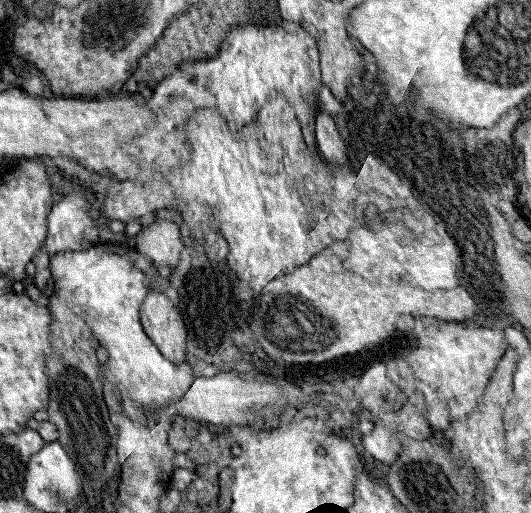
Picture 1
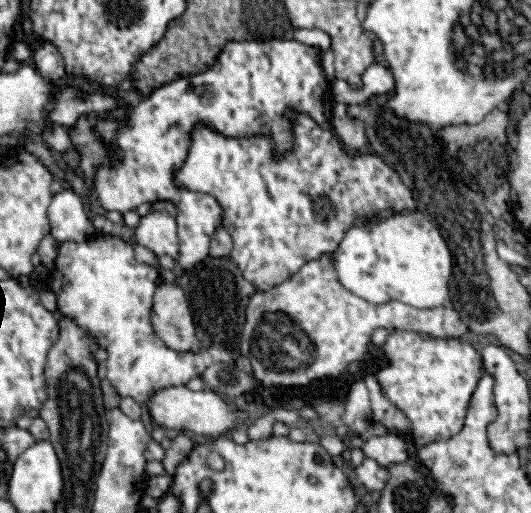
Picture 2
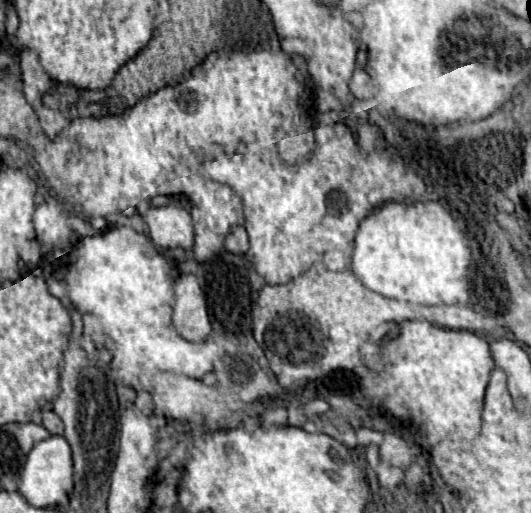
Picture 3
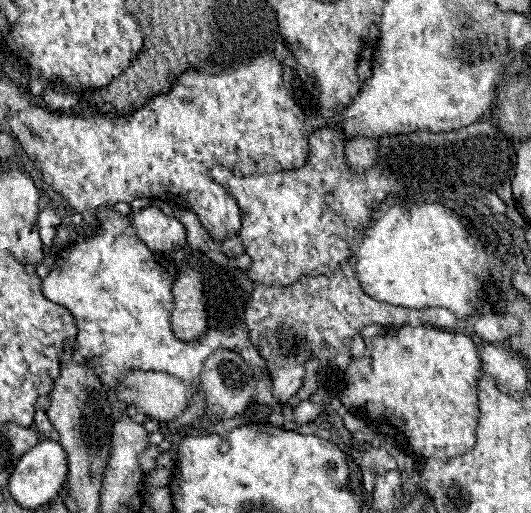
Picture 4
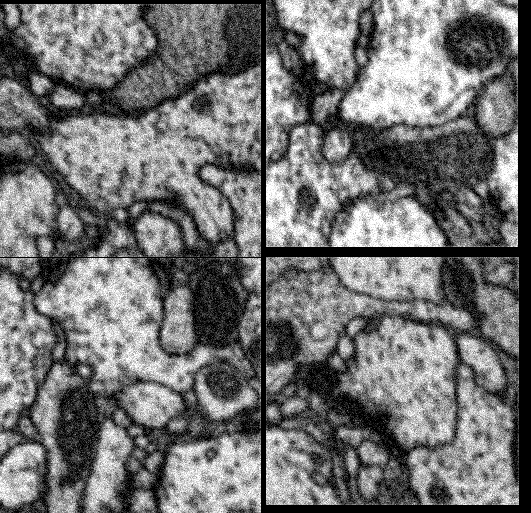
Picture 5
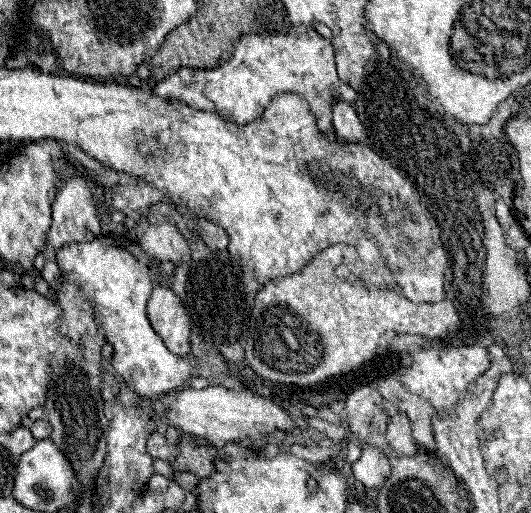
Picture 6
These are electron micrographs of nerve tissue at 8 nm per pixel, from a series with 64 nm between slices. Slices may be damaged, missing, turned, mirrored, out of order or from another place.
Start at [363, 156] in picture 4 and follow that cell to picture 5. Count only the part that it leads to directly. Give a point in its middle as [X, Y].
[337, 145]

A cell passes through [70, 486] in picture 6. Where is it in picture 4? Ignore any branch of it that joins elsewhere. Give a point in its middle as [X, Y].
[40, 476]

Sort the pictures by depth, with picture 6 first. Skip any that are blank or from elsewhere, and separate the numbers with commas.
6, 1, 2, 3, 5, 4

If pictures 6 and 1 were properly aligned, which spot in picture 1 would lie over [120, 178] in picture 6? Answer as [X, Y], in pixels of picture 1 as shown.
[124, 187]

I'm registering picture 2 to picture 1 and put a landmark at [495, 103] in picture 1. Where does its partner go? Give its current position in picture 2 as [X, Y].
[484, 98]

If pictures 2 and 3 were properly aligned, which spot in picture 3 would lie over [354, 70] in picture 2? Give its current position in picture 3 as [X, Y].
[339, 77]

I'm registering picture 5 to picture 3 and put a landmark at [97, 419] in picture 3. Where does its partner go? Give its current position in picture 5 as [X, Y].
[75, 426]

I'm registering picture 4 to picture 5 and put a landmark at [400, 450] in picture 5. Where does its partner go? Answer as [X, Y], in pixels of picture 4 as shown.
[418, 455]

